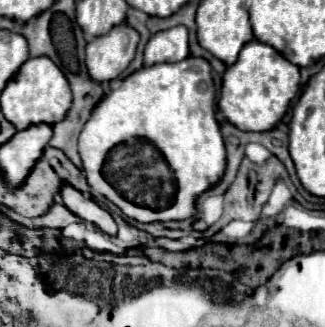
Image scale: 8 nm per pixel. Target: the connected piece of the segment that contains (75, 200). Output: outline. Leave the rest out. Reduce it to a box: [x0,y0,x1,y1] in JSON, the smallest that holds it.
[60,185,118,235]

